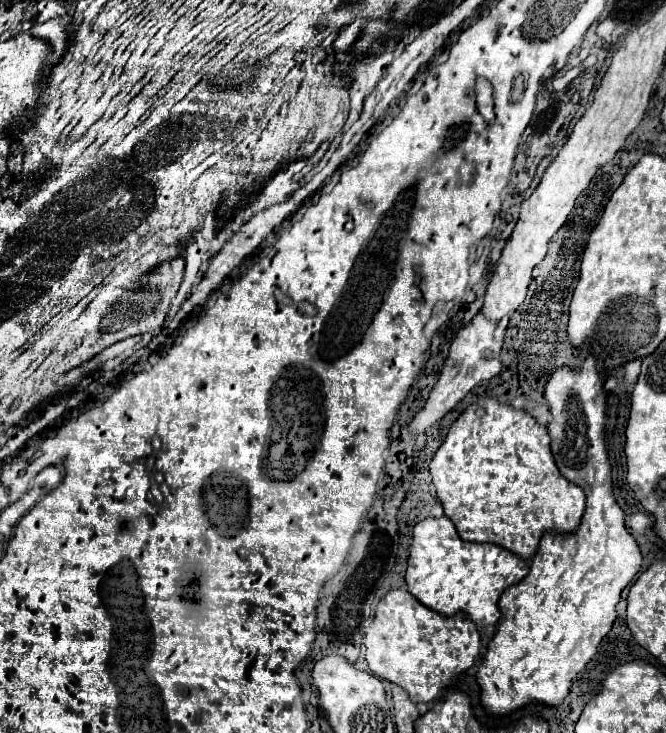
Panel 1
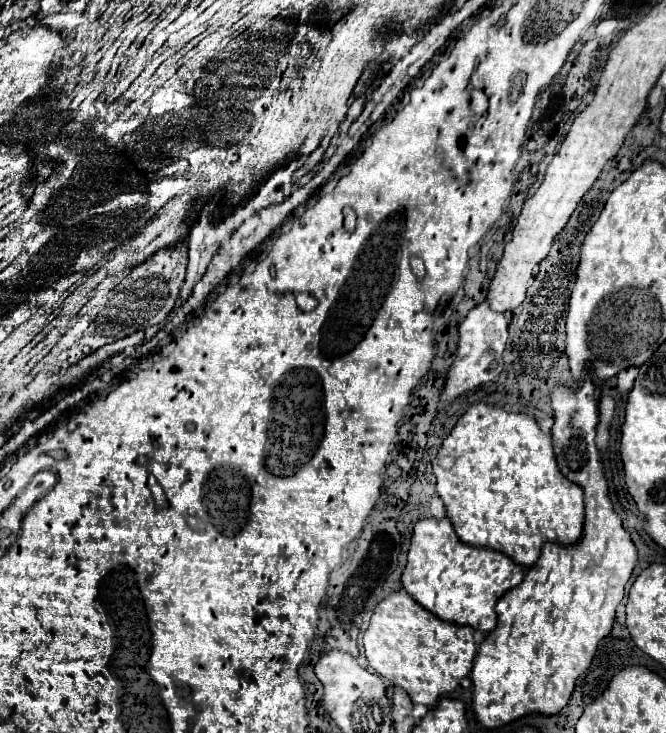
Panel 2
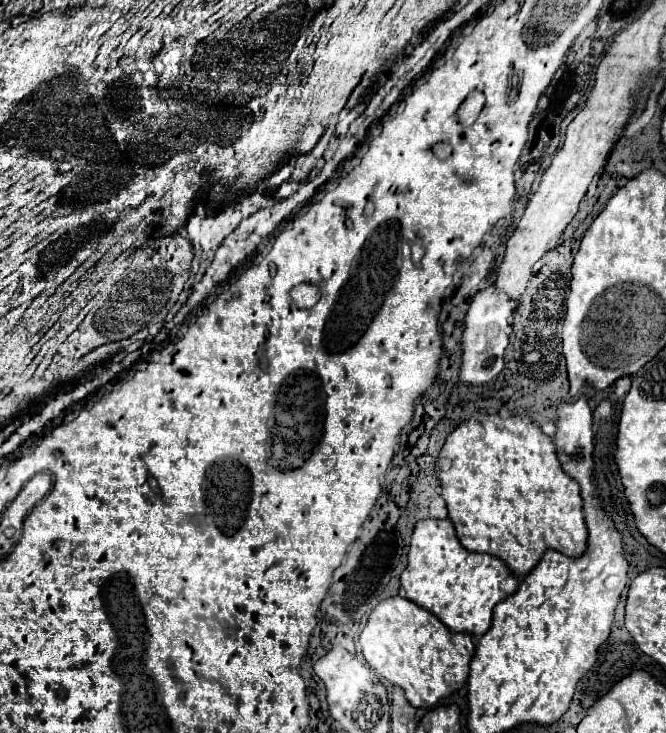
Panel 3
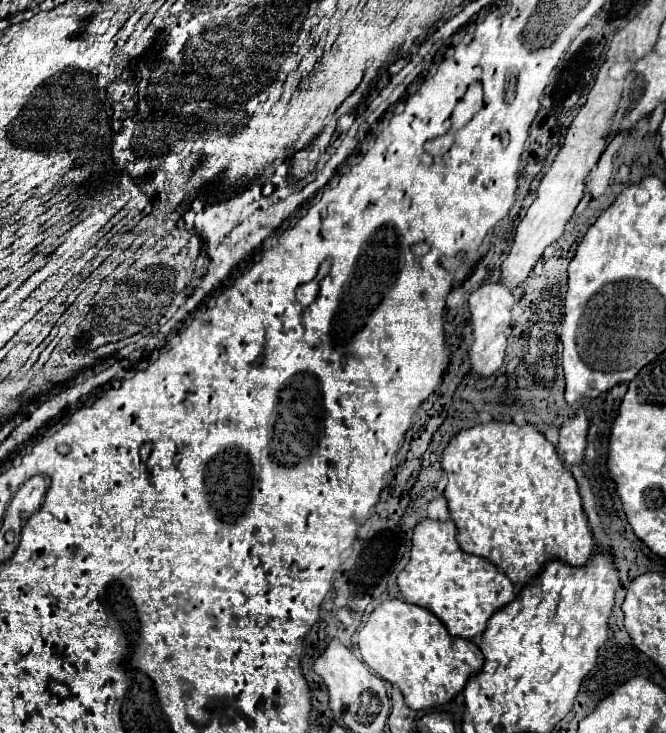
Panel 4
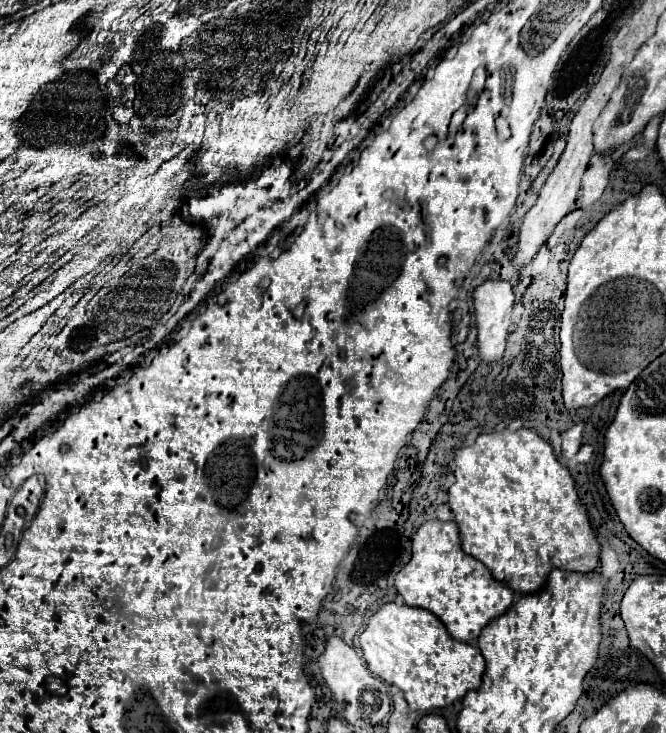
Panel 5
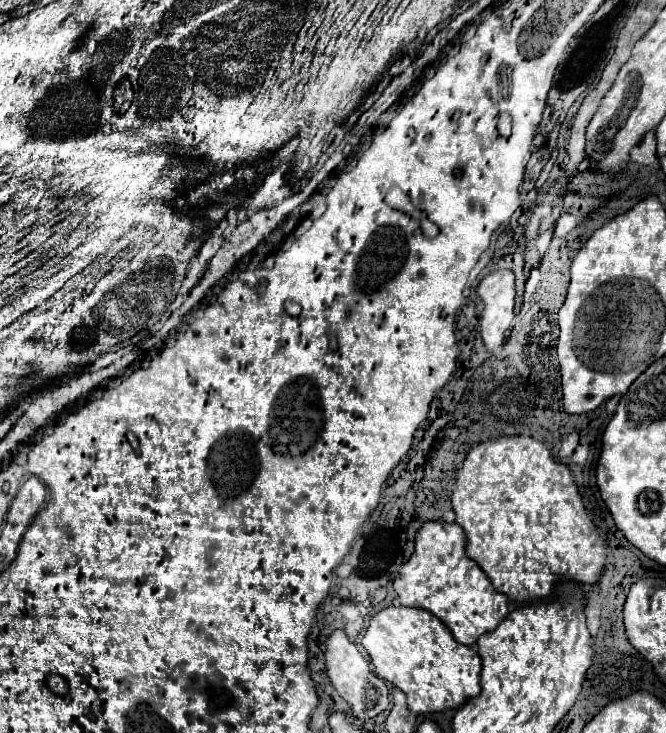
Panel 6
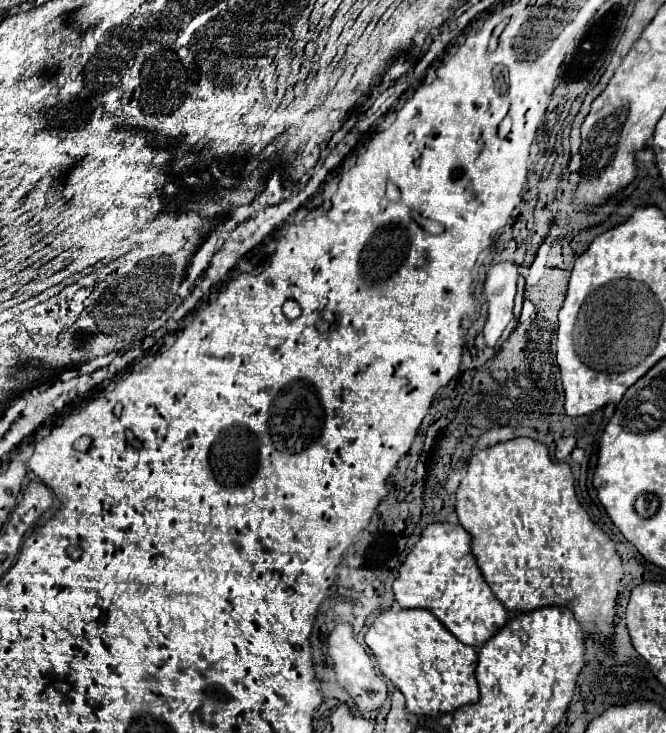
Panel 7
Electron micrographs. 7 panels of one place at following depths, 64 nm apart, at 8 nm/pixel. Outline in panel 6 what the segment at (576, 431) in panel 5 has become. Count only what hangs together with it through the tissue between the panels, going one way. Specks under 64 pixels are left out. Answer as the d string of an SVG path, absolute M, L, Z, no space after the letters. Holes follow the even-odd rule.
M572 432L572 434L566 434L562 436L562 448L560 448L560 458L566 458L566 456L572 456L572 452L576 450L578 446L578 432Z

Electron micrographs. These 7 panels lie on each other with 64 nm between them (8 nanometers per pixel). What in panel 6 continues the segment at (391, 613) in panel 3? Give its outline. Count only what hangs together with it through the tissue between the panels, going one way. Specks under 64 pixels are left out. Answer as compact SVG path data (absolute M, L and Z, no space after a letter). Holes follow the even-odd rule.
M386 606L372 616L362 646L370 656L374 672L400 688L408 698L408 708L416 714L442 712L462 706L468 698L480 694L480 656L454 640L450 630L428 610Z

